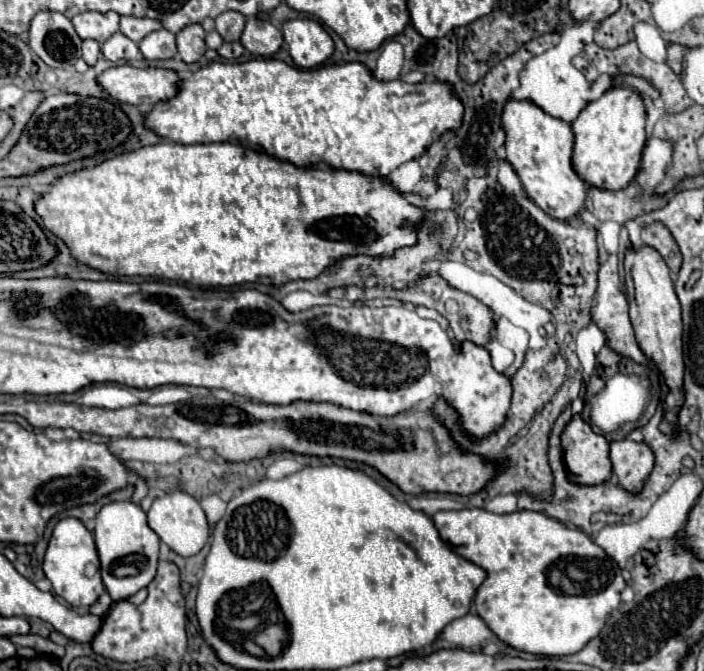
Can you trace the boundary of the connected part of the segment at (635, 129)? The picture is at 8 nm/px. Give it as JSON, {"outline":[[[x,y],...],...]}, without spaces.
{"outline":[[[624,87],[608,89],[598,101],[590,103],[580,111],[572,123],[574,131],[574,153],[572,165],[576,175],[590,187],[600,187],[608,191],[624,189],[636,177],[640,165],[640,151],[646,139],[646,111],[642,97]]]}

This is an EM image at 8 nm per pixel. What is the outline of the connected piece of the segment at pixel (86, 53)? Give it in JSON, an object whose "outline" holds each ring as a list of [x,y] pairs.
{"outline":[[[86,39],[82,43],[82,59],[88,63],[88,65],[94,65],[100,57],[100,43],[96,43],[94,39]]]}

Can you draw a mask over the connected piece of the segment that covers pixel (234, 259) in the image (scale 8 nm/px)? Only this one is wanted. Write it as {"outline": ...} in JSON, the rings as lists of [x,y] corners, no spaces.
{"outline":[[[156,143],[148,147],[140,147],[136,151],[126,151],[122,155],[110,157],[94,167],[84,167],[72,173],[66,173],[54,179],[36,201],[34,211],[42,219],[44,227],[60,237],[70,249],[72,259],[82,265],[88,265],[96,271],[108,275],[126,275],[126,277],[162,277],[170,281],[180,281],[198,287],[228,287],[240,283],[264,283],[264,285],[284,285],[294,279],[312,279],[318,277],[330,263],[356,253],[366,255],[392,255],[394,249],[414,245],[416,231],[422,223],[422,209],[408,203],[398,191],[394,191],[384,179],[366,177],[356,171],[336,171],[328,167],[300,169],[288,161],[280,161],[276,157],[256,153],[242,145],[234,143],[208,143],[208,145],[178,145],[178,143]]]}

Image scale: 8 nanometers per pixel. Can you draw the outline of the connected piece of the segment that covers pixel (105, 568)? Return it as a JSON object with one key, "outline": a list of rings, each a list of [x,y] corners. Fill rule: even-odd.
{"outline":[[[114,501],[104,505],[96,515],[94,539],[102,563],[102,581],[114,601],[128,599],[154,579],[160,539],[150,529],[150,525],[146,523],[146,513],[136,503]]]}

